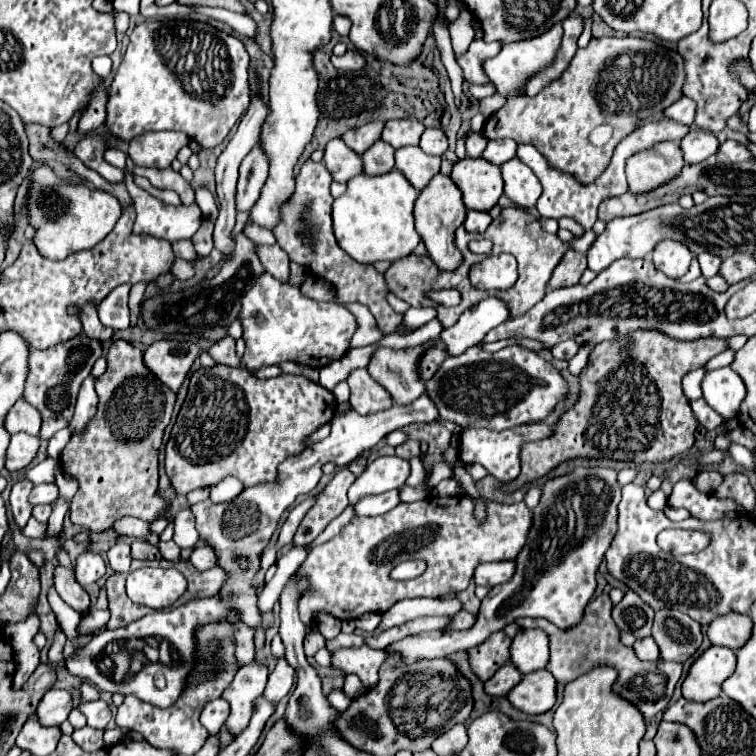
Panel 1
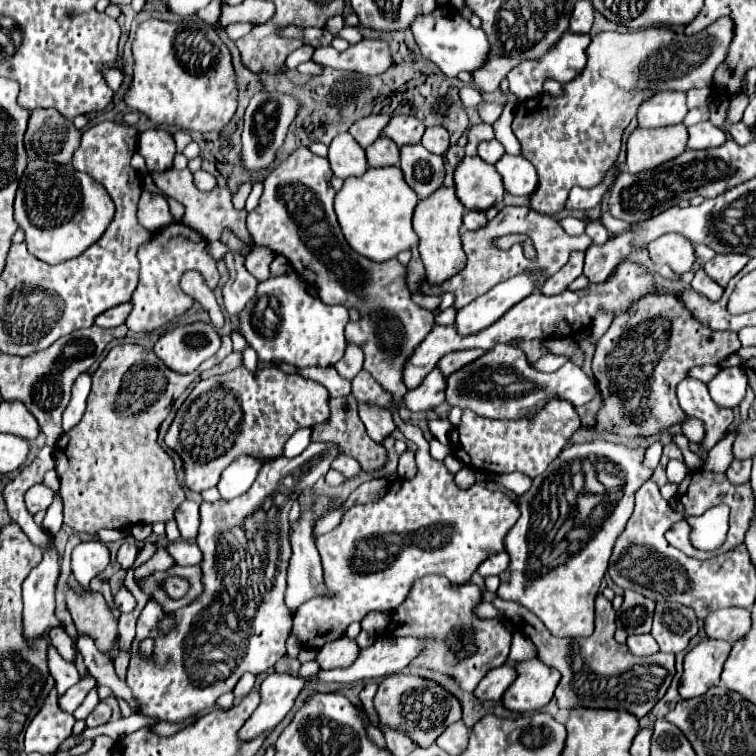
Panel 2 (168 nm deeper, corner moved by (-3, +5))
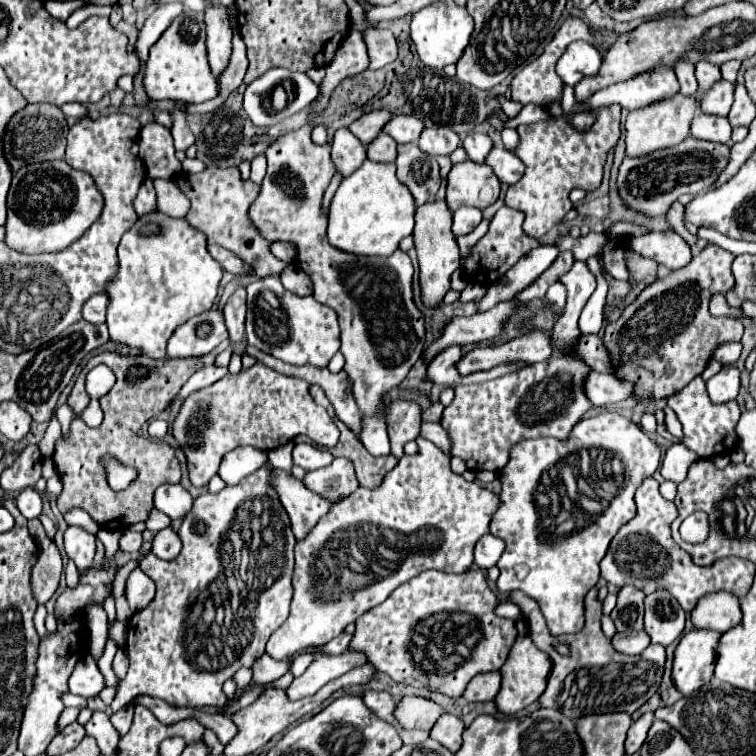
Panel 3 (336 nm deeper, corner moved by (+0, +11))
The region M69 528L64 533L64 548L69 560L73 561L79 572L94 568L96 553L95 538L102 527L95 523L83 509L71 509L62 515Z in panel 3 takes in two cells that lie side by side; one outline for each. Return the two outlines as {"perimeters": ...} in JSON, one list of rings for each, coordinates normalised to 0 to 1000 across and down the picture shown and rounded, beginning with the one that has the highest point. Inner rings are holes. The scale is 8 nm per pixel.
{"perimeters":[[[[94,673],[91,679],[86,679],[86,681],[82,683],[91,696],[107,697],[114,700],[116,705],[120,705],[122,708],[128,708],[130,702],[132,702],[131,700],[135,698],[130,692],[126,692],[126,689],[120,687],[120,683],[118,683],[114,676],[110,676],[110,673]]],[[[91,696],[85,705],[85,725],[91,741],[97,742],[104,757],[115,757],[124,751],[123,738],[127,731],[127,708],[116,705],[114,700]]]]}

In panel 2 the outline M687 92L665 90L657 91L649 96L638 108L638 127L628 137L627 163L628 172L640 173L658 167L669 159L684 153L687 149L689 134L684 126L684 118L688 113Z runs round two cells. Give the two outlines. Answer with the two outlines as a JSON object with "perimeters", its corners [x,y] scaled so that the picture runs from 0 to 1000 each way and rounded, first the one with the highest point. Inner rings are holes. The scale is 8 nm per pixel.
{"perimeters":[[[[869,120],[843,143],[844,165],[869,169],[903,163],[910,146],[909,122]]],[[[905,163],[869,169],[844,167],[831,181],[827,224],[840,230],[870,221],[905,202],[910,184]]]]}

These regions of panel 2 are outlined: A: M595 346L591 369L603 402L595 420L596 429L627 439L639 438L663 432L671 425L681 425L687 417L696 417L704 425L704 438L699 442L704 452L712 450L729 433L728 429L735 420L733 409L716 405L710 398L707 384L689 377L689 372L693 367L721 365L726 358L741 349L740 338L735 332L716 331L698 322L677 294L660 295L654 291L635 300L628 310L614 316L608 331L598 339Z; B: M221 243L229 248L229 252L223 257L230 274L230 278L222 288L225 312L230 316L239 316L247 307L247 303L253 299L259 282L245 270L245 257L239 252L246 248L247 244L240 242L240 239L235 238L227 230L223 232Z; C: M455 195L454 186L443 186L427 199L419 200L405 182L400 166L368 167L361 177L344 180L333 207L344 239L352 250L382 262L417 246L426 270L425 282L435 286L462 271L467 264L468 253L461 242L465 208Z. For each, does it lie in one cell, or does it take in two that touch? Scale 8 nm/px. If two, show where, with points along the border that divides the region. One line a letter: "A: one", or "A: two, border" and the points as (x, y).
A: two, border (688, 377), (684, 378), (675, 387), (677, 405), (687, 416)
B: one
C: two, border (418, 199), (412, 213), (412, 228), (418, 239), (417, 245)

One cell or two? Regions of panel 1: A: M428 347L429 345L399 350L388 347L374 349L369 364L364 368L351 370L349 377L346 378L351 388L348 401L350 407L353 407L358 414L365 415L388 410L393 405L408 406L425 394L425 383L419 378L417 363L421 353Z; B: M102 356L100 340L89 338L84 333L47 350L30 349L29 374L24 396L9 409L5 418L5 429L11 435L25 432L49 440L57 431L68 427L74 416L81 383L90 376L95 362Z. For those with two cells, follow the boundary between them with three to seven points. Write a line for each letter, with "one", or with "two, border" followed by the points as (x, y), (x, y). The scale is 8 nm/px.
A: two, border (366, 366), (368, 373), (385, 390), (394, 404)
B: two, border (22, 398), (30, 403), (41, 416), (38, 435)

